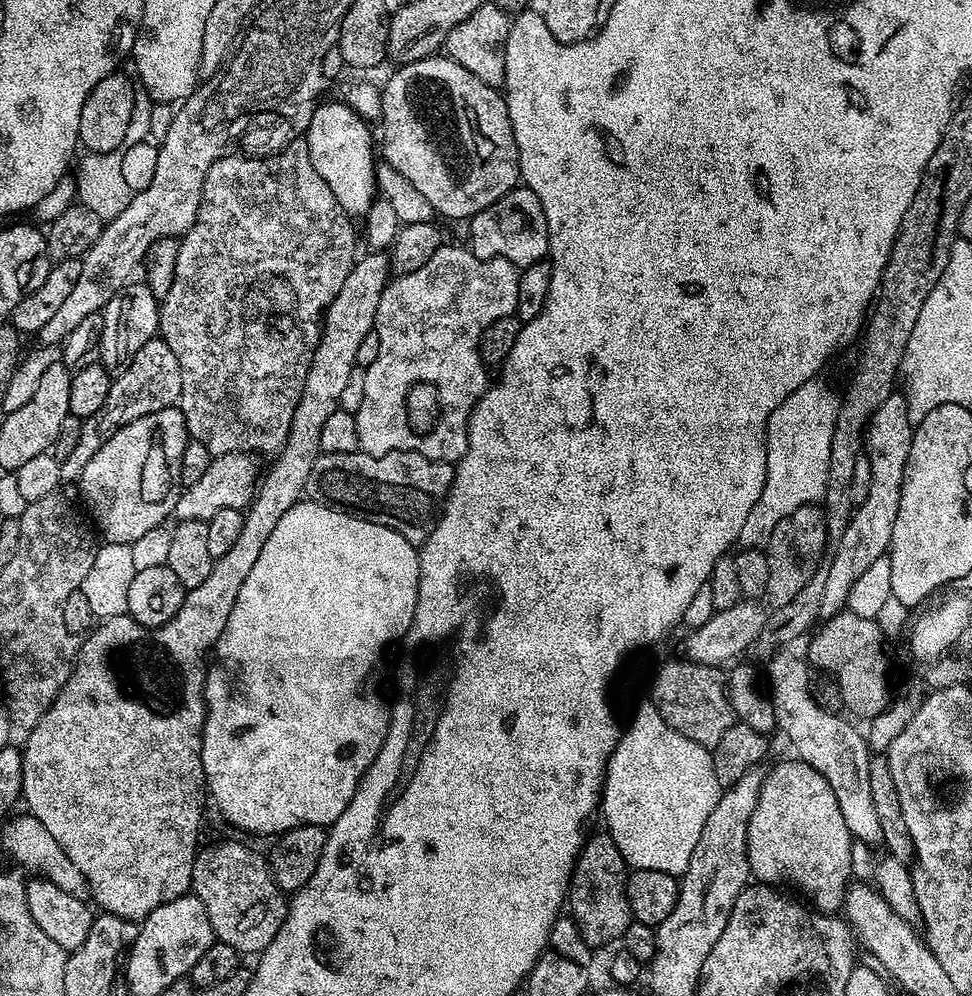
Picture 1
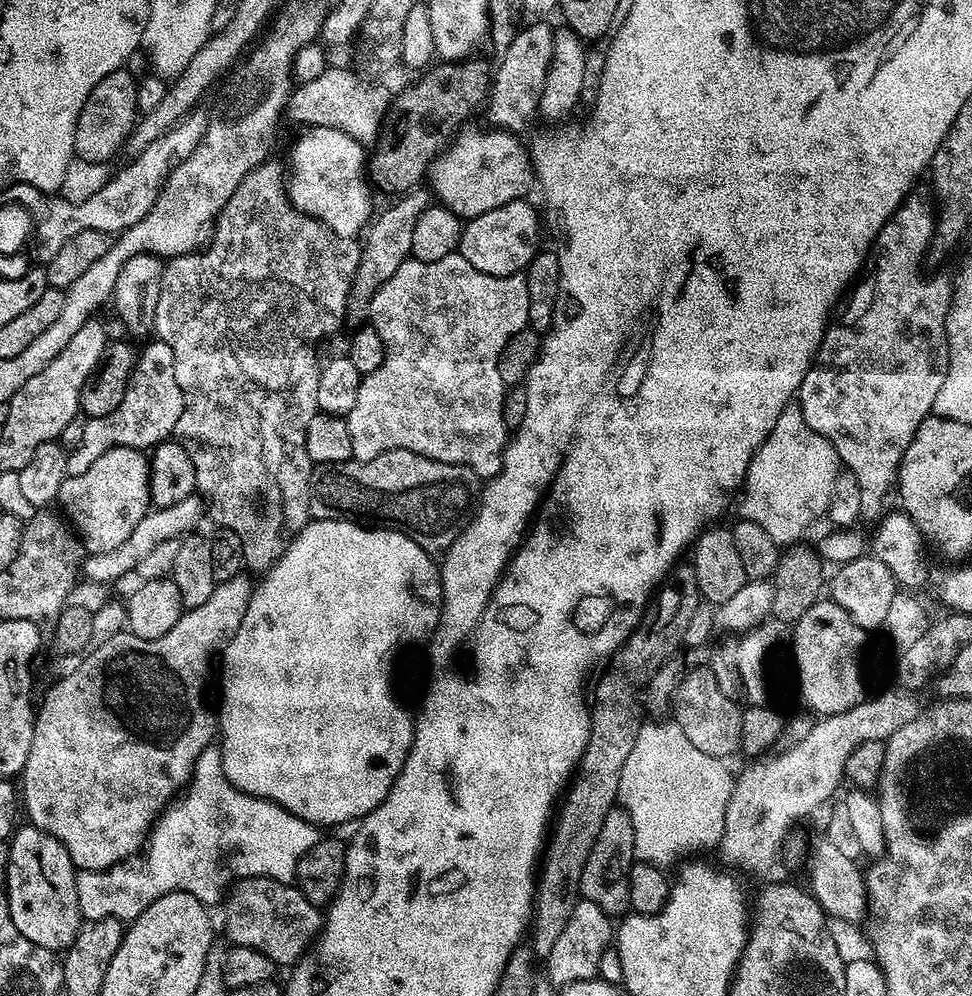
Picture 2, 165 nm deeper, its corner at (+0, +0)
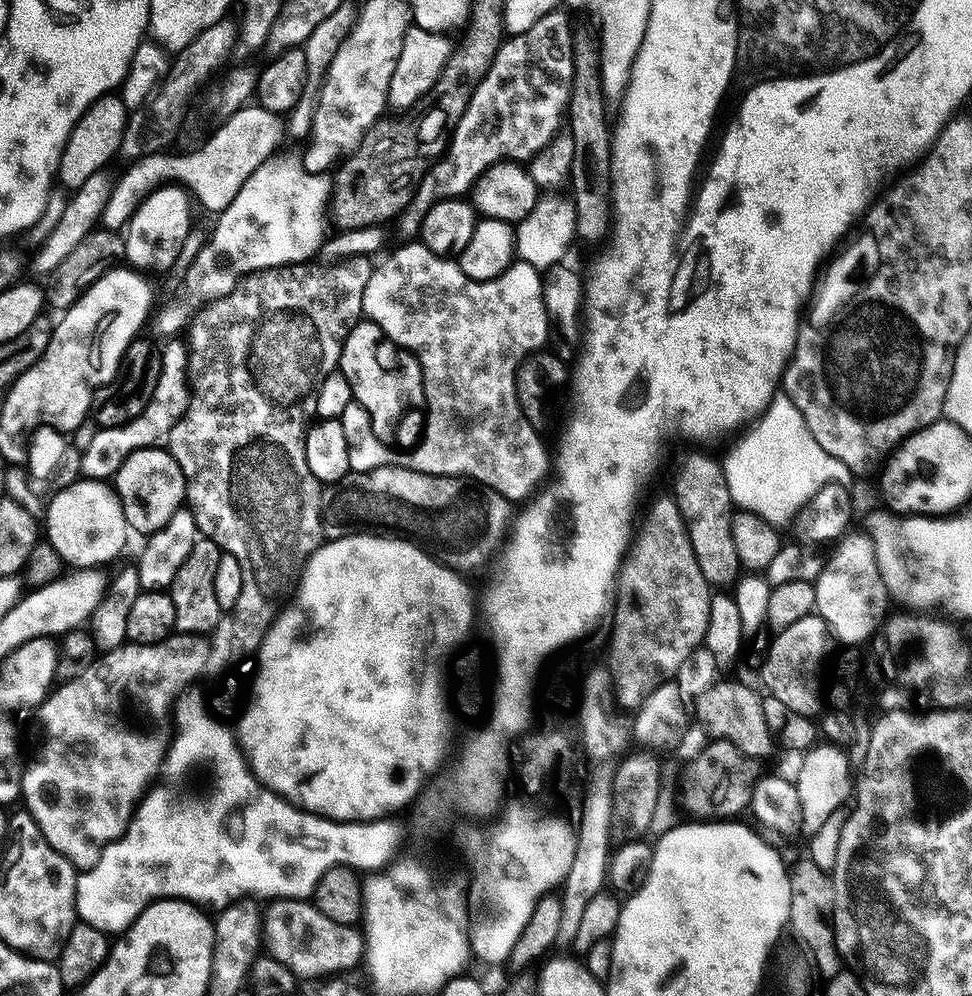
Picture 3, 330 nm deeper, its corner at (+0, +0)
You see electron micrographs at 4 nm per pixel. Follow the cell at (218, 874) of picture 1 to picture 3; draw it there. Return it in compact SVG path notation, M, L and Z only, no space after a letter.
M308 900L271 901L264 912L264 946L267 953L287 966L297 979L319 978L346 972L363 961L366 945L363 933L353 925L334 922Z

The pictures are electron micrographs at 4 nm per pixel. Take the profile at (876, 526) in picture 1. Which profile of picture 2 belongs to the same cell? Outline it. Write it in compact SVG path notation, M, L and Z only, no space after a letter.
M909 194L896 207L894 215L876 236L870 252L868 277L851 289L852 297L840 321L829 323L825 328L816 359L806 378L802 378L798 393L798 403L810 430L822 434L822 438L834 446L841 465L854 474L862 498L860 520L864 522L879 522L893 511L900 463L918 426L922 426L927 416L933 415L932 407L948 369L948 335L944 324L952 305L954 284L944 276L927 276L920 269L924 264L924 251L934 240L937 213L926 197L916 195Z

